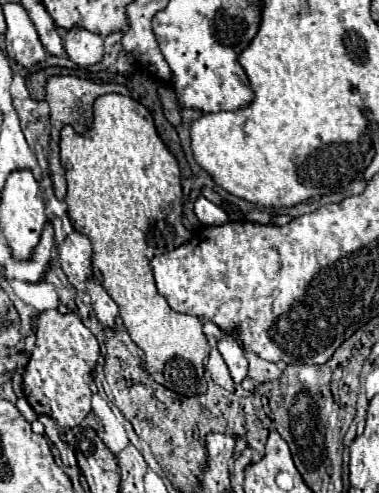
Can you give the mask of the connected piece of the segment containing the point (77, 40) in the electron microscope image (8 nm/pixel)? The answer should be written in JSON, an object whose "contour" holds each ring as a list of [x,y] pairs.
{"contour":[[[72,27],[64,37],[64,51],[80,67],[96,65],[104,57],[104,41],[100,35],[80,27]]]}

